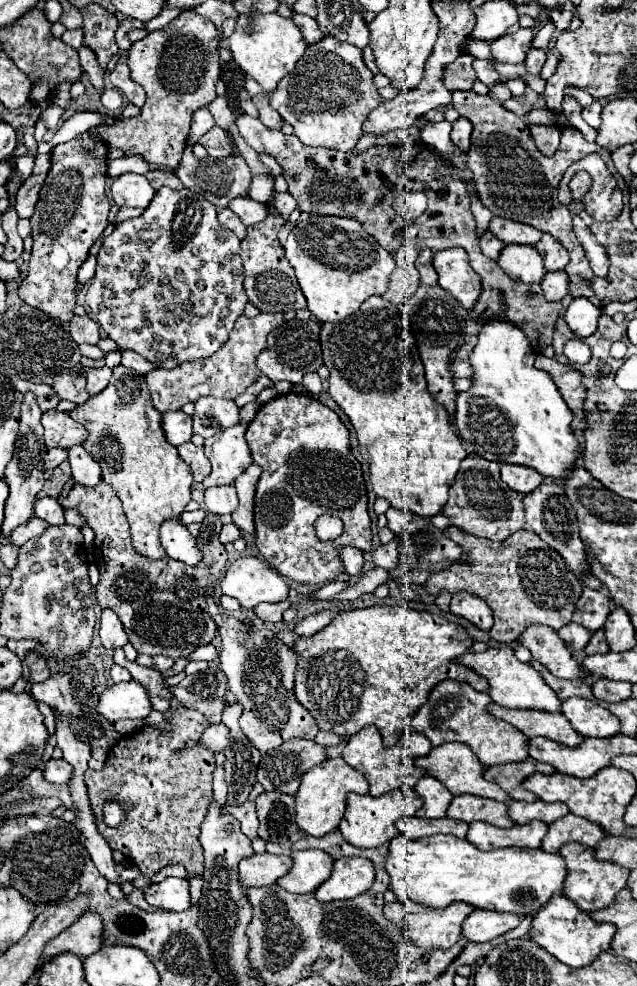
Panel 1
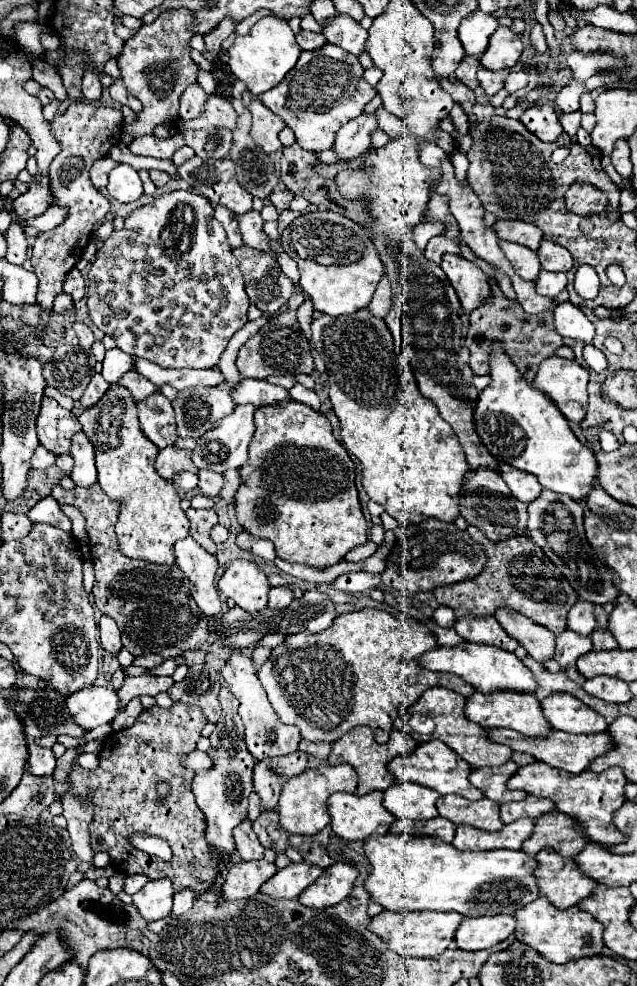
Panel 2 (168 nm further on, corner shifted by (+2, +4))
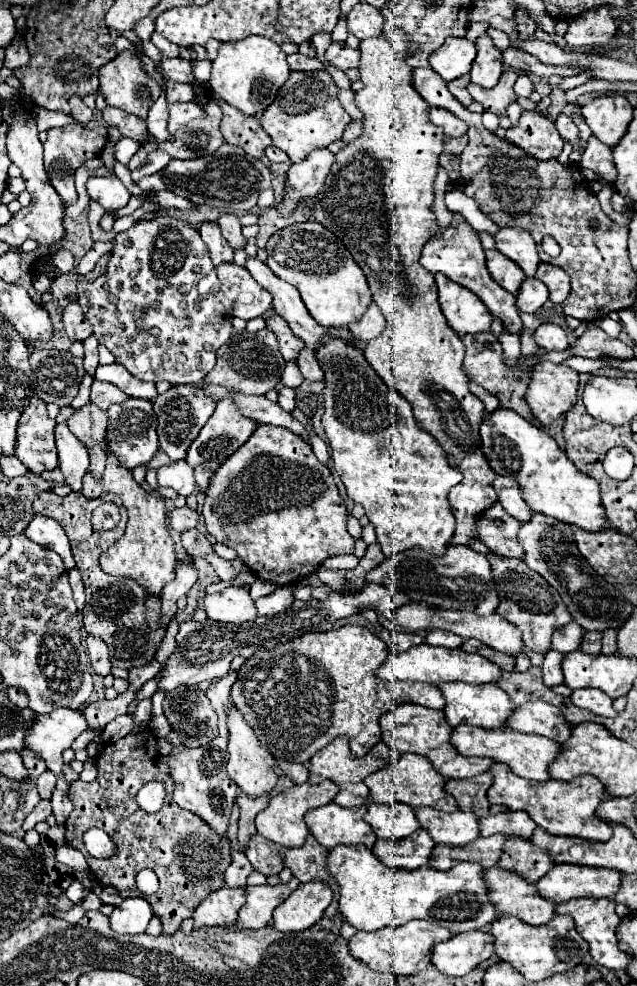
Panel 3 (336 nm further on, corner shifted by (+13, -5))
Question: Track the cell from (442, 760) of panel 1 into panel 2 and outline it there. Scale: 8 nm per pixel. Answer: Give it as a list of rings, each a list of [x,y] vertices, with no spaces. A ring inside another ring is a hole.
[[[431,740],[431,742],[425,742],[425,744],[419,744],[419,748],[411,754],[401,754],[397,758],[393,758],[389,762],[389,770],[395,772],[397,776],[397,782],[415,782],[415,784],[421,784],[421,786],[427,786],[427,788],[433,788],[437,790],[439,794],[457,794],[457,796],[463,796],[467,800],[481,800],[485,794],[475,788],[471,782],[469,782],[469,772],[471,772],[471,766],[461,760],[461,756],[457,756],[445,742],[441,740]]]

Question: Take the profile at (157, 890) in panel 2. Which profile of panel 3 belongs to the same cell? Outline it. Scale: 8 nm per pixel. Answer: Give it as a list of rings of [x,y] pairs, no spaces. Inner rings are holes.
[[[128,897],[120,905],[114,907],[108,919],[110,919],[112,931],[138,935],[146,931],[148,921],[152,919],[152,909],[150,905],[146,905],[142,897]]]

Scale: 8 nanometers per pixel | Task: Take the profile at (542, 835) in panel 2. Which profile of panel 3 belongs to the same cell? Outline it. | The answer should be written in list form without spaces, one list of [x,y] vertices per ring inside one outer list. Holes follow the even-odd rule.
[[[508,837],[502,847],[498,867],[534,883],[542,875],[546,875],[554,865],[550,865],[550,857],[546,857],[546,853],[538,853],[538,849],[534,849],[534,845],[530,845],[528,839]]]

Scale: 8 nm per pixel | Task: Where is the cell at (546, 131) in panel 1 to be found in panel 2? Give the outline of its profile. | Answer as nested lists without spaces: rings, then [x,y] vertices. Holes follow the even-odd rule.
[[[535,104],[531,106],[521,118],[519,118],[539,140],[543,142],[555,142],[559,134],[563,132],[555,108],[547,104]]]

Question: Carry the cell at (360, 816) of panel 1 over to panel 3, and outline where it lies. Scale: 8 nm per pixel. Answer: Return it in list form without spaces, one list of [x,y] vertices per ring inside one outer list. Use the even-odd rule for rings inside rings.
[[[328,803],[306,813],[306,825],[314,839],[332,849],[336,845],[364,845],[372,849],[376,843],[370,825],[364,821],[366,805],[362,807],[338,807],[336,803]]]

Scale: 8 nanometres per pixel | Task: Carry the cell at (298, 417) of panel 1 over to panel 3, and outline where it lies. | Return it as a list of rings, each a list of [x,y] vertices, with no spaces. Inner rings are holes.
[[[260,425],[252,437],[228,457],[210,477],[206,491],[202,517],[208,535],[218,543],[236,549],[238,557],[244,561],[258,579],[272,581],[278,587],[296,585],[298,579],[314,573],[320,563],[328,557],[352,553],[354,539],[346,531],[346,507],[340,507],[342,499],[332,473],[322,465],[312,453],[310,445],[300,437],[294,437],[288,429]]]

